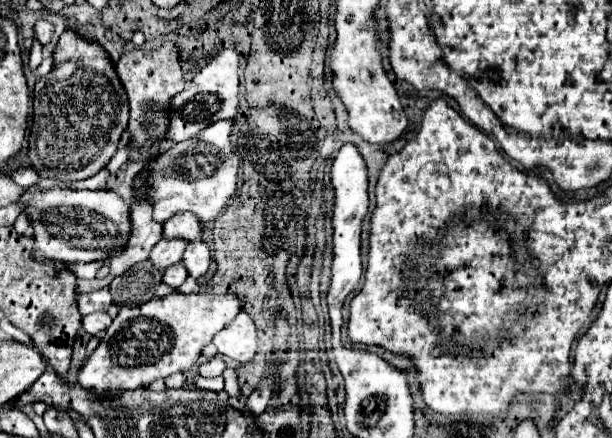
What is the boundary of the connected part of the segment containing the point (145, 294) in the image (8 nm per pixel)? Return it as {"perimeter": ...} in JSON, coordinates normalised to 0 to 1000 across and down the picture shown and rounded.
{"perimeter":[[[242,594],[219,603],[209,621],[193,630],[180,648],[183,689],[190,699],[225,699],[252,680],[255,648],[261,648],[265,621],[255,616]]]}

